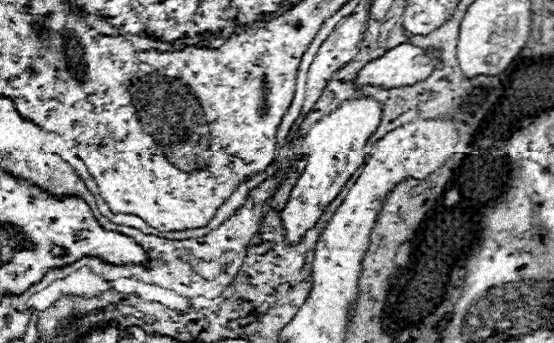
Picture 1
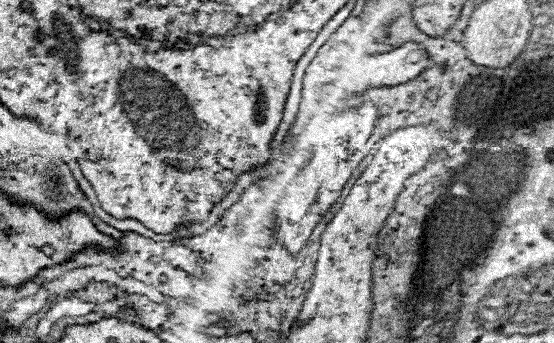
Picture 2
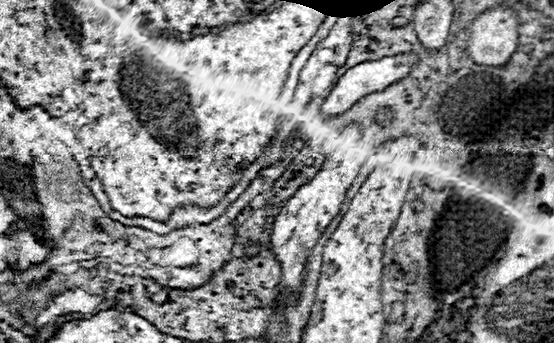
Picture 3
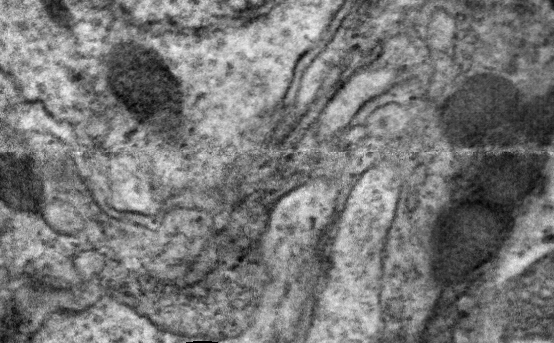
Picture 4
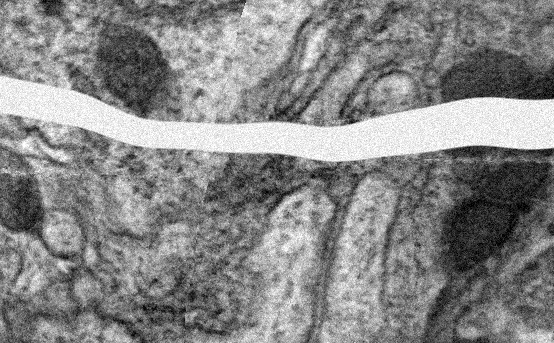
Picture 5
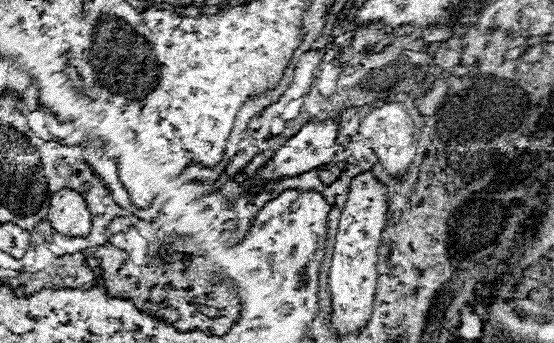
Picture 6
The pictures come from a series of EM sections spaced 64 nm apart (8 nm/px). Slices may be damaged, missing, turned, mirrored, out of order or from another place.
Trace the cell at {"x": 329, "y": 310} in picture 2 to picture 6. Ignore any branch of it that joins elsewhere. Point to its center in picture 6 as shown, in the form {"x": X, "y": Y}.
{"x": 353, "y": 272}

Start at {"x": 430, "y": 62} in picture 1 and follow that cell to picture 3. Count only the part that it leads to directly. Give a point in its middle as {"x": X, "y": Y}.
{"x": 372, "y": 76}

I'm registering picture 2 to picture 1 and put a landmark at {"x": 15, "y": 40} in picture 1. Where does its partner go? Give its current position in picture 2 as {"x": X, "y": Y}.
{"x": 12, "y": 45}

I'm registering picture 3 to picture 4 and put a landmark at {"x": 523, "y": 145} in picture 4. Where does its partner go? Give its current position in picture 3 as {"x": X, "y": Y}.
{"x": 518, "y": 142}

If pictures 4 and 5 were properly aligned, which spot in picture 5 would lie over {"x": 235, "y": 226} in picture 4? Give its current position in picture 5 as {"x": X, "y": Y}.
{"x": 237, "y": 227}

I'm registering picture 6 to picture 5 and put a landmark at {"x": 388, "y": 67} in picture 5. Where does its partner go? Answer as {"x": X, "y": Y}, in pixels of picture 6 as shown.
{"x": 380, "y": 93}

